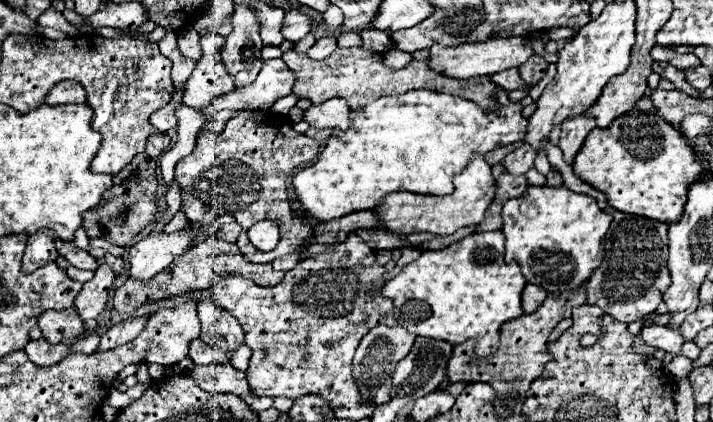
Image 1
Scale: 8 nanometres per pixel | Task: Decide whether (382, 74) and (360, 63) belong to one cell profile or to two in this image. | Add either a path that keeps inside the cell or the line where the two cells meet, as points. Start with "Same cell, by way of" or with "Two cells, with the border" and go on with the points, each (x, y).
Same cell, by way of (382, 71)

